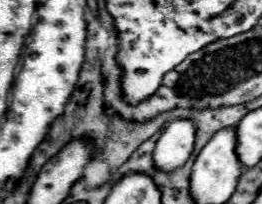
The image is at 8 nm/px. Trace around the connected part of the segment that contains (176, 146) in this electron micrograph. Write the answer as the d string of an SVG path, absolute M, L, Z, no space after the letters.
M173 121L157 139L153 149L153 165L165 173L183 167L193 151L193 141L195 125L191 125L191 121Z

